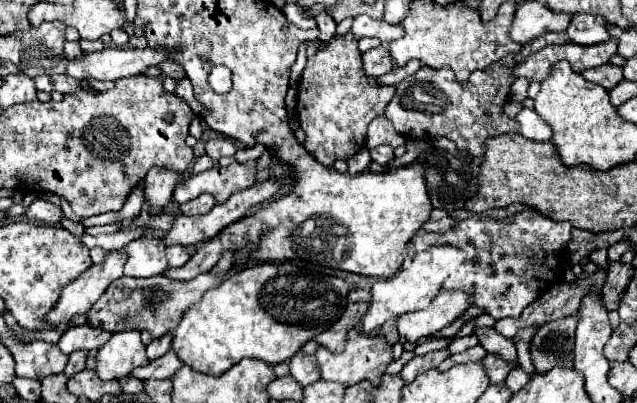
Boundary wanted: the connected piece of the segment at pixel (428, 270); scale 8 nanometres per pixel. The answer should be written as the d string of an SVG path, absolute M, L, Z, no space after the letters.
M433 245L423 253L417 253L413 257L413 265L409 269L401 269L395 273L395 277L387 281L377 281L371 289L371 305L365 315L365 325L361 325L363 333L377 331L387 319L399 317L403 313L425 309L441 291L443 281L451 277L461 266L463 261L469 261L473 257L471 251L463 251L455 245Z

